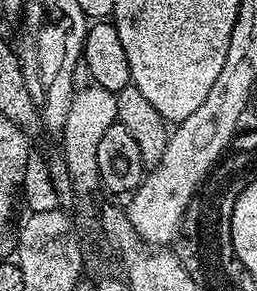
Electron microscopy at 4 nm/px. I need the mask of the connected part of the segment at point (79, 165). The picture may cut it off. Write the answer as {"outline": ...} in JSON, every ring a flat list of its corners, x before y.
{"outline":[[86,84,82,90,80,87,74,93,71,109,67,112,67,124,63,124,59,132,61,138,59,150,67,164,67,172,71,172,73,192,78,199,91,197,101,186,95,152,99,152,99,140,103,140,103,132,107,132,107,128,111,128,116,121,117,95,114,91]]}

